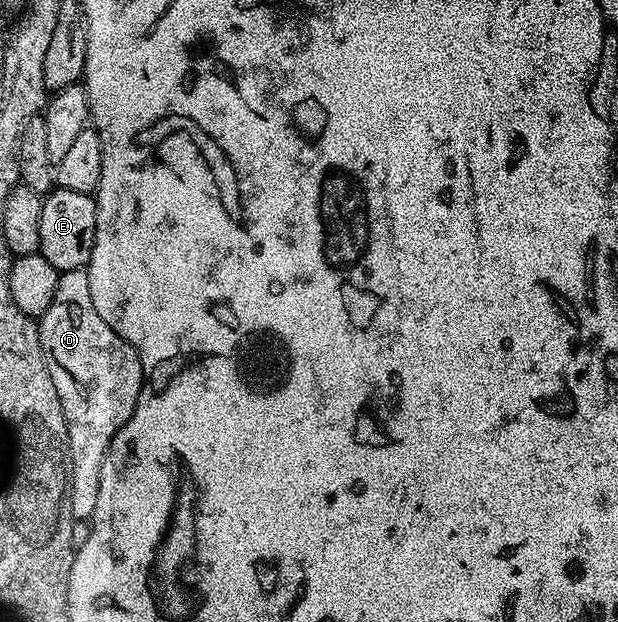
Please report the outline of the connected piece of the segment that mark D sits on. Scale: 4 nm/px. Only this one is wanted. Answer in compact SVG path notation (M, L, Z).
M77 269L61 274L58 279L58 290L54 296L52 307L37 318L40 331L40 343L48 363L48 371L52 375L52 383L56 387L56 395L60 395L60 403L64 407L64 419L68 423L68 439L70 440L70 498L72 499L72 515L79 521L89 522L96 511L96 499L100 496L100 467L104 467L104 459L116 431L132 419L138 397L142 394L142 364L140 355L124 340L104 319L100 319L100 311L92 304L92 283L88 283L86 269Z

